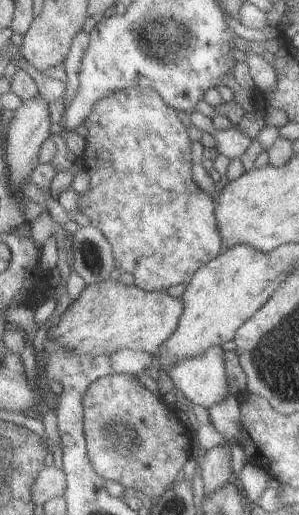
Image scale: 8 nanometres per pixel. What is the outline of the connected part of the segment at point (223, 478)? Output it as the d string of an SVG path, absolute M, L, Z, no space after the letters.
M221 445L209 449L201 463L206 496L237 478L232 463L232 451L228 446Z

